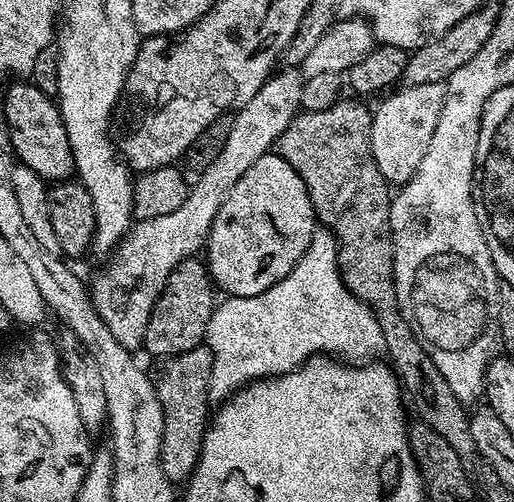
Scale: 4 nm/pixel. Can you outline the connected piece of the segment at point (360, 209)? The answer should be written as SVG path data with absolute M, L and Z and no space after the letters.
M347 98L339 99L328 110L299 111L293 122L276 138L273 155L284 158L304 182L308 198L314 207L317 223L327 228L338 244L338 269L346 289L360 298L374 312L384 334L385 355L390 356L401 387L414 399L417 419L432 426L463 462L475 459L470 412L452 394L448 382L432 363L432 358L416 342L408 322L398 309L394 285L394 255L390 233L391 185L380 174L372 154L372 112L362 104L353 104Z

